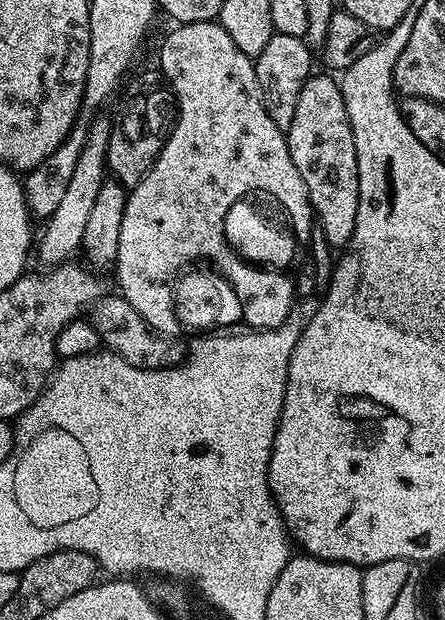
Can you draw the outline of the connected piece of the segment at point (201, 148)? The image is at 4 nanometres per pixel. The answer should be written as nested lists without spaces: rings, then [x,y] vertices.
[[[216,21],[177,24],[175,28],[160,49],[160,69],[164,72],[163,80],[176,98],[176,125],[148,174],[137,185],[131,186],[122,215],[122,231],[118,235],[118,255],[114,266],[116,281],[120,284],[119,296],[127,299],[130,307],[134,307],[134,311],[146,319],[148,326],[165,335],[179,334],[182,329],[180,320],[176,318],[174,286],[187,261],[208,263],[211,257],[216,257],[212,265],[218,261],[220,263],[216,269],[224,265],[220,276],[227,280],[236,277],[233,287],[243,312],[247,311],[248,305],[252,305],[252,301],[256,301],[252,293],[280,289],[280,285],[272,285],[272,281],[264,285],[264,267],[252,273],[252,265],[248,269],[244,269],[244,262],[236,265],[236,260],[241,257],[239,253],[232,257],[236,249],[228,253],[233,247],[224,233],[224,220],[230,207],[252,195],[248,193],[257,189],[260,193],[269,193],[278,204],[288,205],[289,211],[296,216],[294,234],[297,242],[308,243],[314,228],[314,214],[306,182],[302,175],[298,175],[294,159],[290,159],[285,130],[277,127],[266,111],[253,58],[238,51],[238,47],[234,47],[234,39],[230,39],[230,35],[226,35],[224,28]]]

